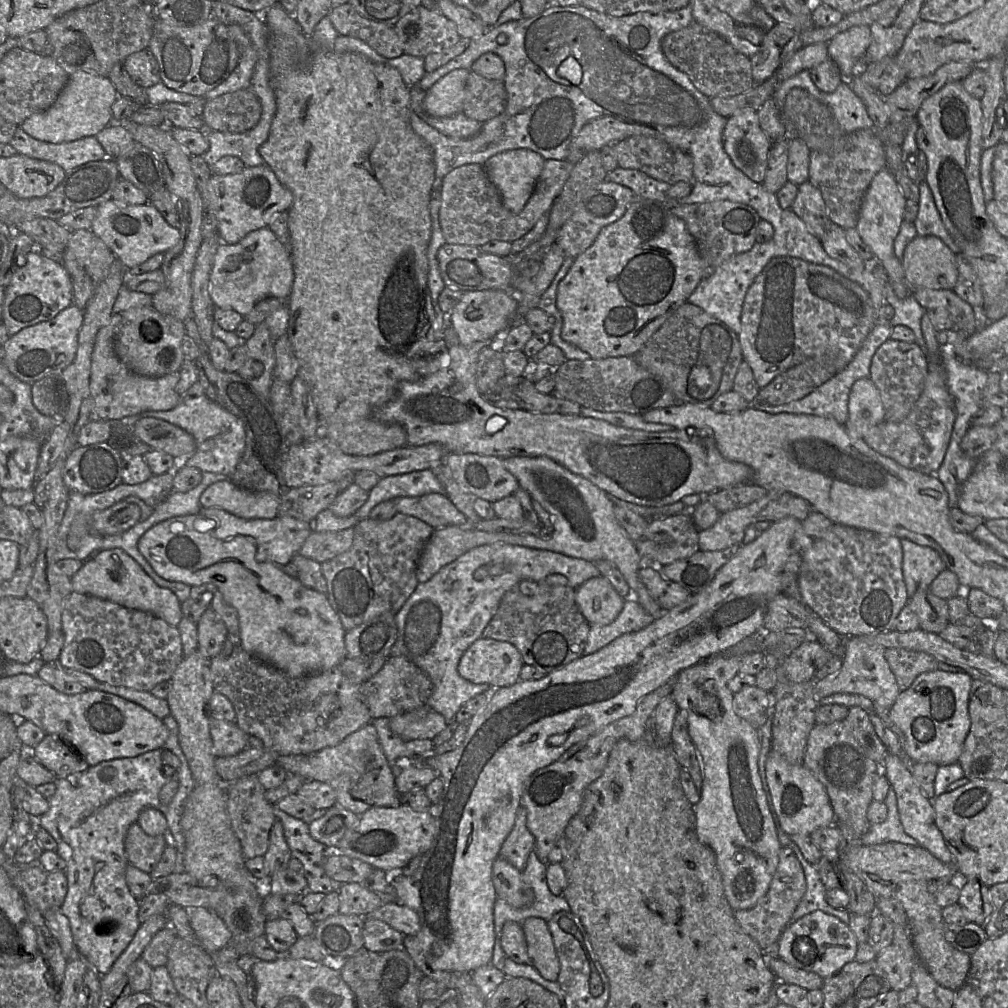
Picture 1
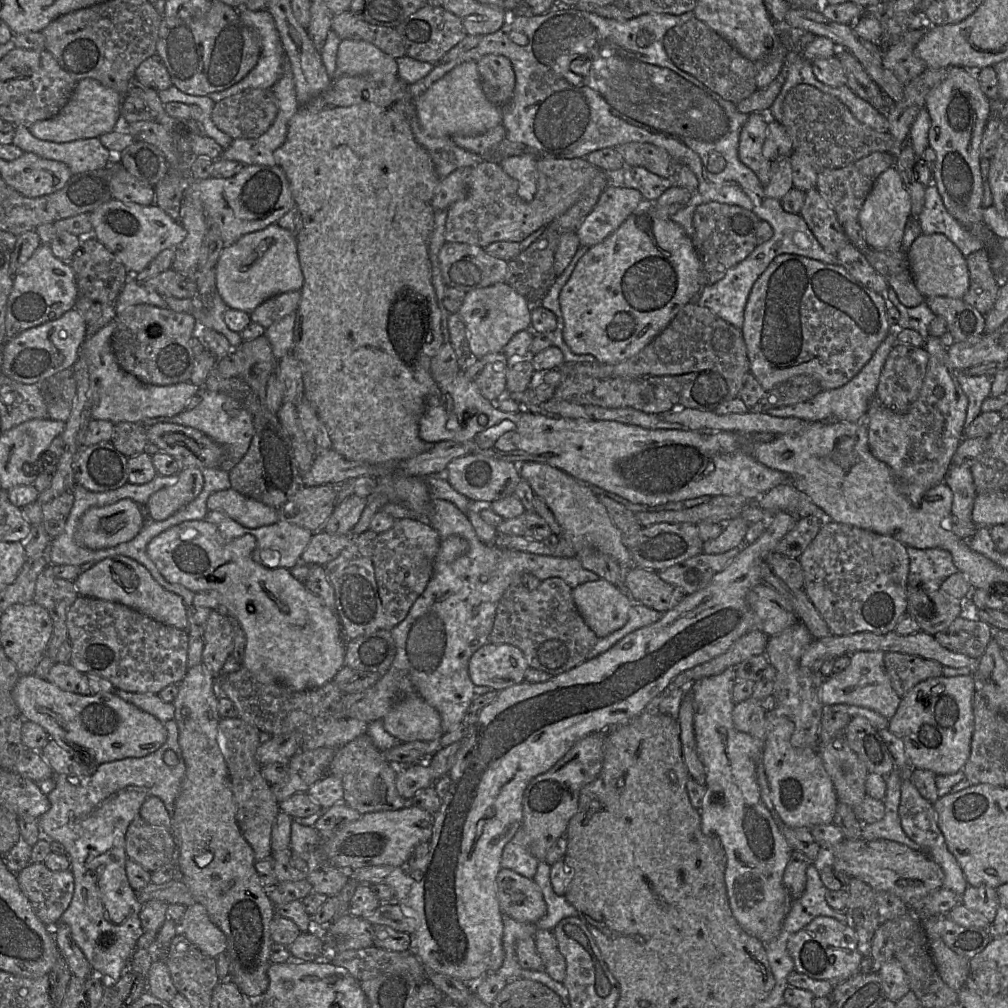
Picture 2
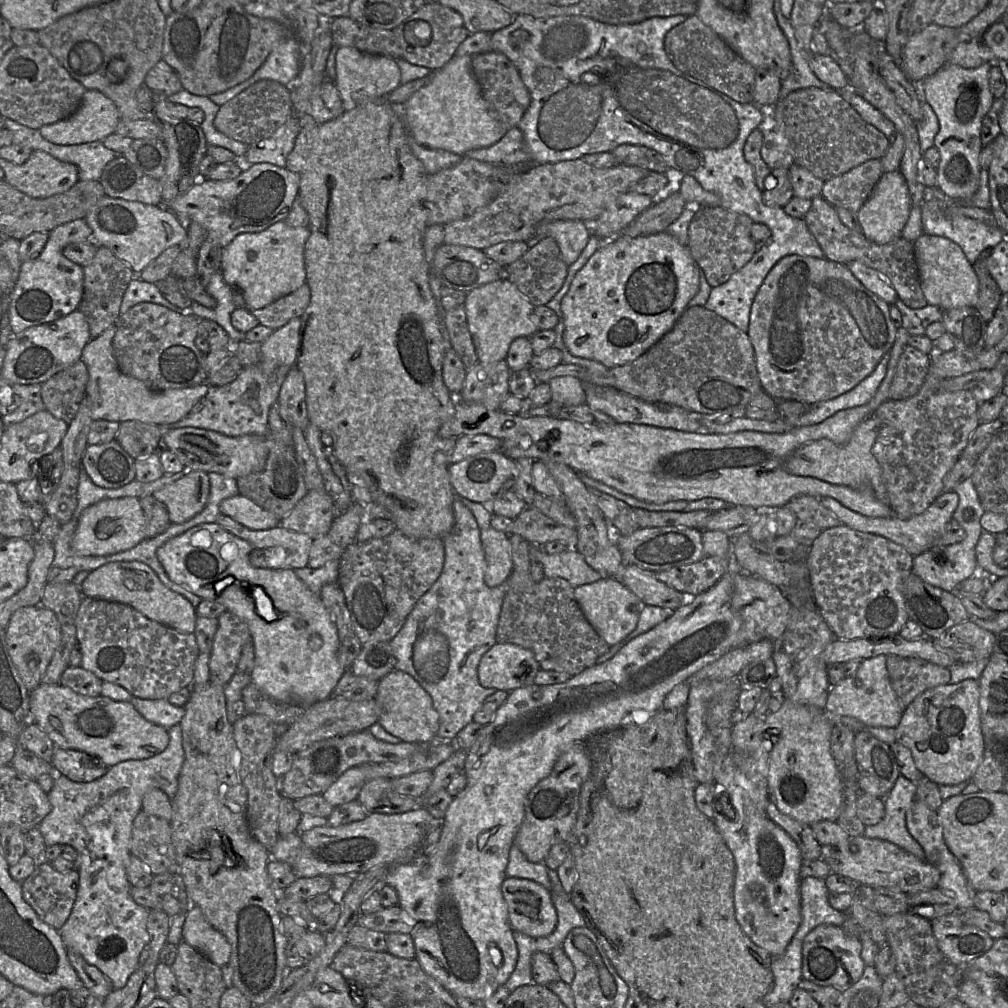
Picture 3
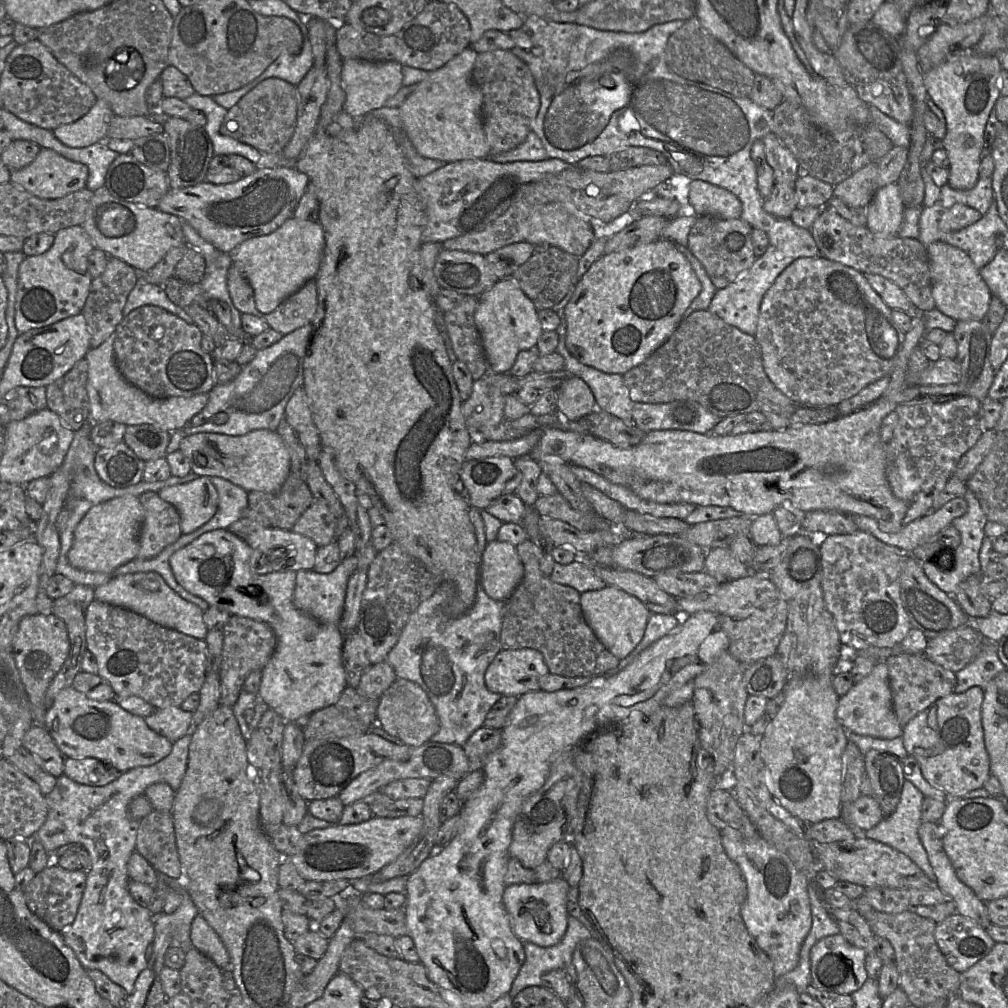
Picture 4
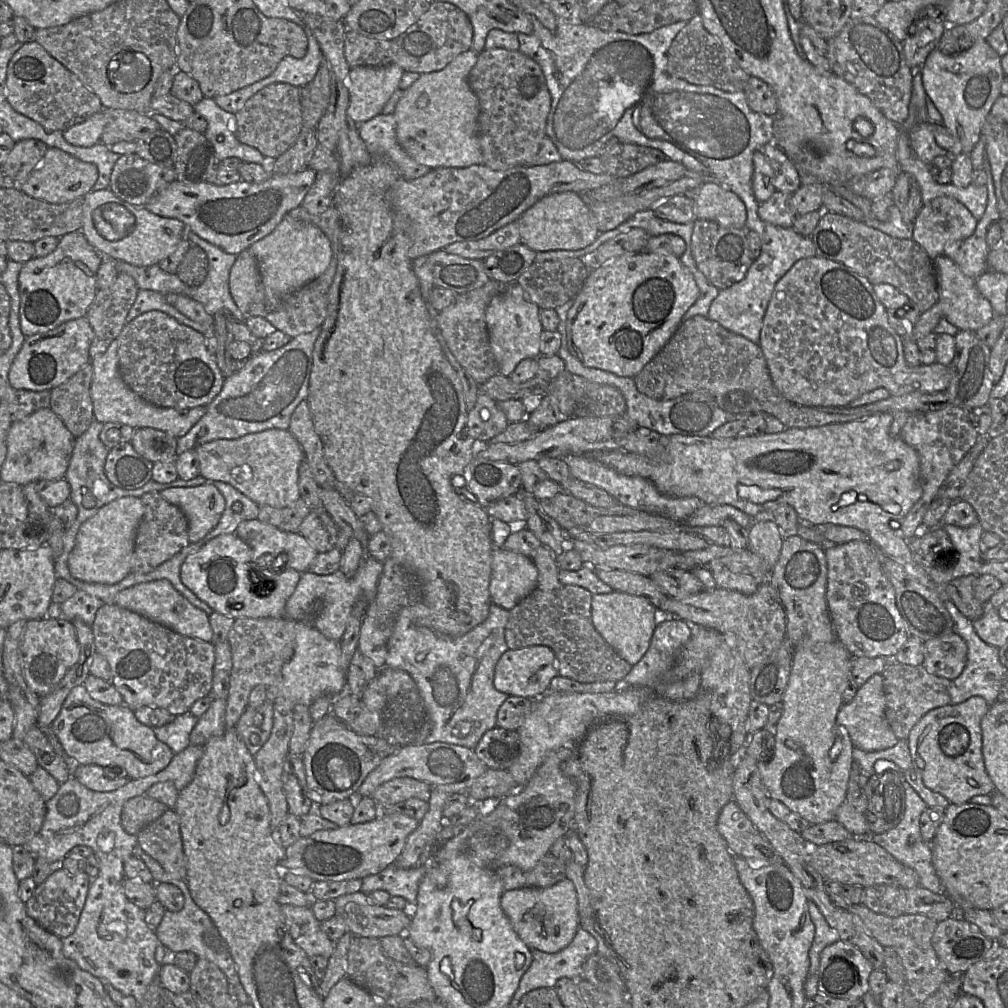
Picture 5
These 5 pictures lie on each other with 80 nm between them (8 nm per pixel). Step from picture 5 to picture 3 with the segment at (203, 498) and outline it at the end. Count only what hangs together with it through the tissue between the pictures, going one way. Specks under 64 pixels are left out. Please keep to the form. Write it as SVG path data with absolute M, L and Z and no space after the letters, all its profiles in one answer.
M184 471L174 482L155 491L155 499L165 504L171 523L183 523L202 511L209 496L207 473Z

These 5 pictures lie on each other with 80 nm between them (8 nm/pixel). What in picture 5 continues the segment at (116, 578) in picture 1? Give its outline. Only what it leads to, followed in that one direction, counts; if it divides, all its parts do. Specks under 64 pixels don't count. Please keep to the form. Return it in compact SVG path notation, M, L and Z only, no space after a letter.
M165 579L138 583L120 591L115 598L115 605L135 612L183 636L204 642L212 640L213 633L209 623L209 615L190 604Z

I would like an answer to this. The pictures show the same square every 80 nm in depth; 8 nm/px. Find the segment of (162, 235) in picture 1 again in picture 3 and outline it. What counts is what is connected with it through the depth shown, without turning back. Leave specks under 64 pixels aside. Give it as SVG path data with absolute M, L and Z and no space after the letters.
M108 195L101 197L88 211L85 221L92 230L92 240L98 246L104 246L114 255L126 263L132 271L138 275L163 251L173 245L186 244L188 221L180 221L178 217L163 205L148 205L137 201L128 201L121 198L113 198Z

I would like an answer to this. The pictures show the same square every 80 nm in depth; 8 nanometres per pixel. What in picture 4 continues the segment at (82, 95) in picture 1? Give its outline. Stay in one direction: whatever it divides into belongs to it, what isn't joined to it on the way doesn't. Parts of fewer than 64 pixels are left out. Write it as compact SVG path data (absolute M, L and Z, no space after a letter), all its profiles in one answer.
M97 99L89 112L77 121L55 128L54 136L64 145L82 148L105 141L114 113L109 105Z

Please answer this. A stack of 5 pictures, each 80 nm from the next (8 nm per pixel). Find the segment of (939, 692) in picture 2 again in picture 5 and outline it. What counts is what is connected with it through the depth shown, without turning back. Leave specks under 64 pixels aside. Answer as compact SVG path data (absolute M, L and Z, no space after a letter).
M973 696L959 704L949 704L927 712L912 728L908 745L913 764L920 770L924 784L931 790L940 793L951 804L965 804L978 795L993 795L996 788L989 777L982 751L981 721L990 705L980 696Z

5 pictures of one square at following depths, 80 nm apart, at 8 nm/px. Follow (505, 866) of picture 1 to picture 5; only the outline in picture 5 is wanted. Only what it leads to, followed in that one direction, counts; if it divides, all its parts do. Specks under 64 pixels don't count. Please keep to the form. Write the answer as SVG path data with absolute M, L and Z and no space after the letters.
M566 878L550 887L504 891L500 905L516 934L530 949L559 952L572 942L580 927L577 892L573 882Z

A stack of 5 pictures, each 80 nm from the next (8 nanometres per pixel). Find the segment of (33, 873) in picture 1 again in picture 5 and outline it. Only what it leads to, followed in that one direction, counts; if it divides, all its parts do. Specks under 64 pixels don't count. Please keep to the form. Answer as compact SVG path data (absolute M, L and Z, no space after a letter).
M60 864L56 865L46 880L37 885L26 902L28 915L59 938L70 936L78 924L92 879L85 871L71 873Z

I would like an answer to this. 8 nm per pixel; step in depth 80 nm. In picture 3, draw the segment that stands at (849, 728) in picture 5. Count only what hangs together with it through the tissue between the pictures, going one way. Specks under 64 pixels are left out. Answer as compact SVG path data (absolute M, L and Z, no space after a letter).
M885 655L864 659L856 673L831 686L825 709L831 716L856 718L867 727L896 728L902 717L903 709L891 686Z

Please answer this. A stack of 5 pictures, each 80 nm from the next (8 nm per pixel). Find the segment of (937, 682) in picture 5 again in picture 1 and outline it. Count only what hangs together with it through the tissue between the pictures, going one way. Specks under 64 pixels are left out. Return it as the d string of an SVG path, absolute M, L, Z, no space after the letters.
M887 648L885 658L900 692L907 690L918 675L939 669L939 661L924 652Z

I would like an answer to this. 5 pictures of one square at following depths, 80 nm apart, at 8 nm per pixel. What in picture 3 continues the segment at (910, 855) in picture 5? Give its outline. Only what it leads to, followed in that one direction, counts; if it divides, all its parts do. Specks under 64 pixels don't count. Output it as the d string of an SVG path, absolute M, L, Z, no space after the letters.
M900 775L890 793L883 800L884 817L876 825L865 826L864 835L861 836L888 841L918 859L926 860L922 847L906 827L906 813L916 799L916 784Z

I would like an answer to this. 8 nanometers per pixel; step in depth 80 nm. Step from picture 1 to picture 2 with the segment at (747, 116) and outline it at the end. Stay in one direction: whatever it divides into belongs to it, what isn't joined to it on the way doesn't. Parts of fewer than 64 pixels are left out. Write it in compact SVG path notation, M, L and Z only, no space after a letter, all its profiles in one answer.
M750 113L741 129L738 144L738 157L740 161L755 173L764 187L770 180L771 163L762 154L767 122L768 118L764 113Z

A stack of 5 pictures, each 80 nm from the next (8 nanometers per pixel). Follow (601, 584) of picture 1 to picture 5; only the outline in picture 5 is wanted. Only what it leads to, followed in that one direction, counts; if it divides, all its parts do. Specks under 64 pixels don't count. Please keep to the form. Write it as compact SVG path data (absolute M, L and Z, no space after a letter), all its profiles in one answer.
M619 591L595 594L591 603L591 620L605 642L630 665L636 665L647 652L659 620L659 611L648 599Z

